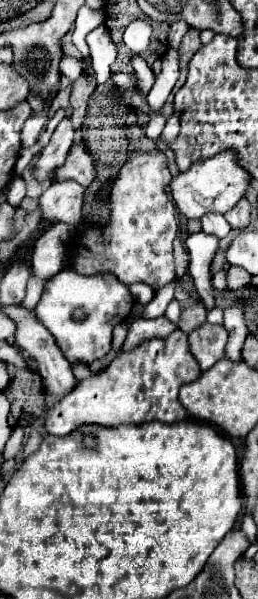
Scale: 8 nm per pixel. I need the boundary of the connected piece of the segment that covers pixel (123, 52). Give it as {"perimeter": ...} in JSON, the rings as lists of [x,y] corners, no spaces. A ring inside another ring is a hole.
{"perimeter":[[[126,47],[118,49],[118,59],[116,59],[116,63],[112,65],[112,71],[132,73],[132,69],[130,69],[130,57],[134,57],[134,55],[132,55],[132,53],[128,53],[128,49],[126,49]]]}

